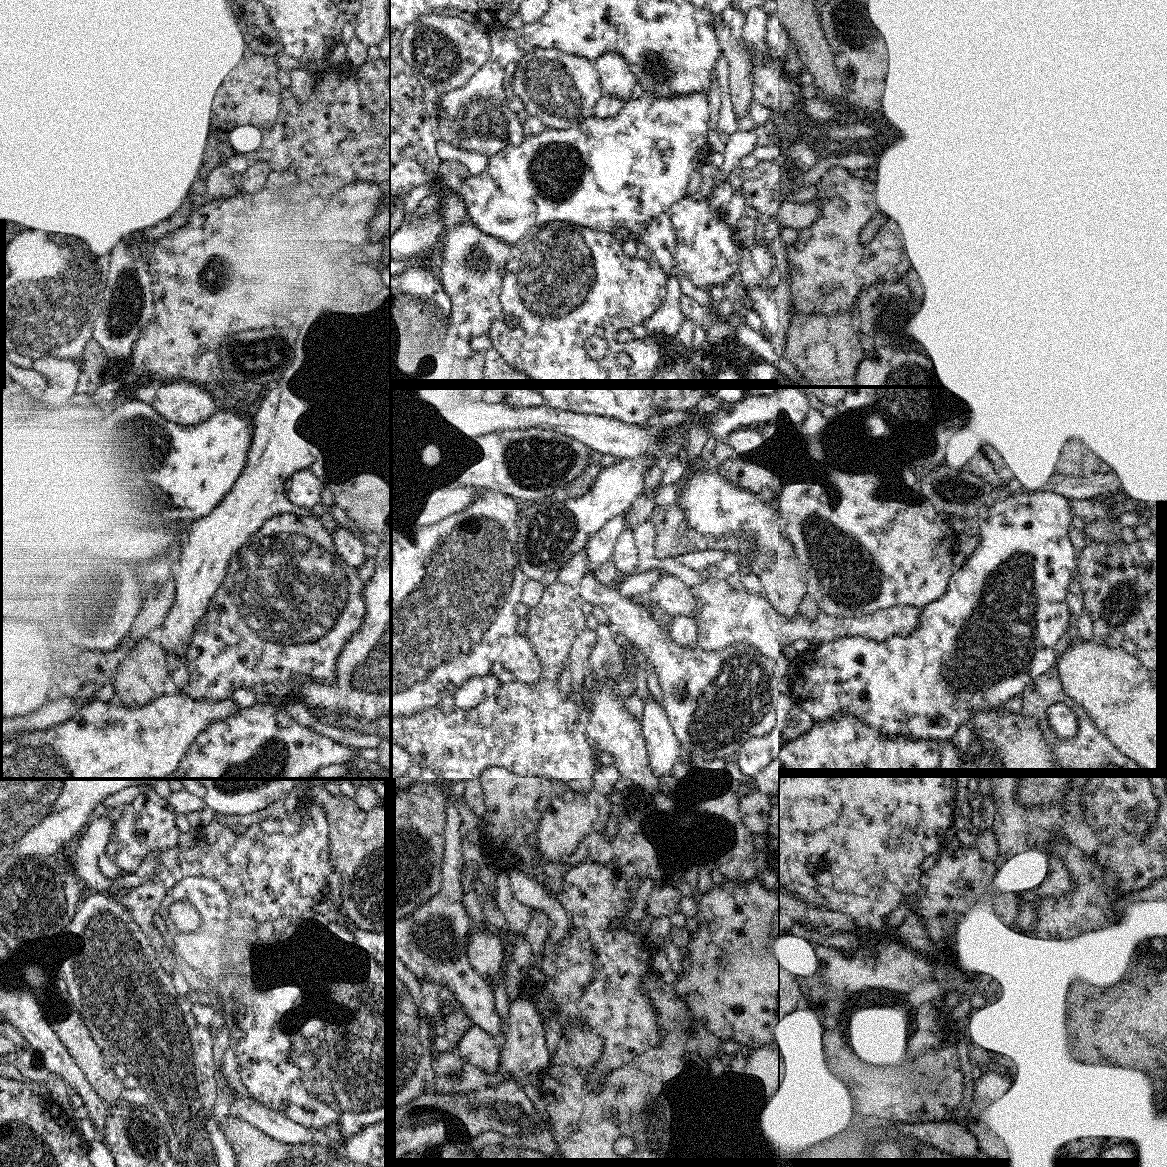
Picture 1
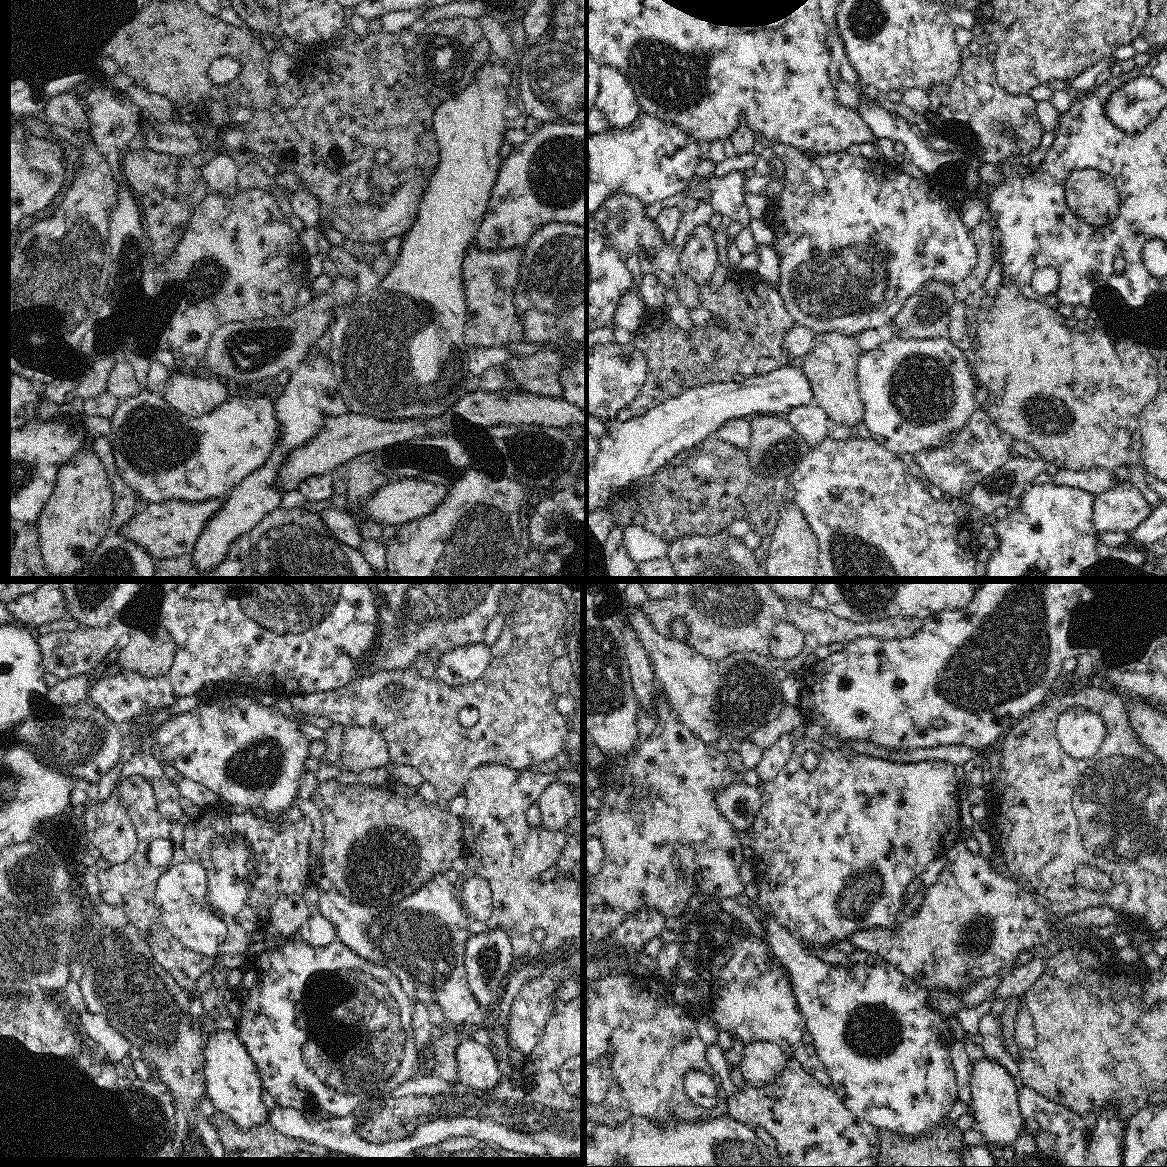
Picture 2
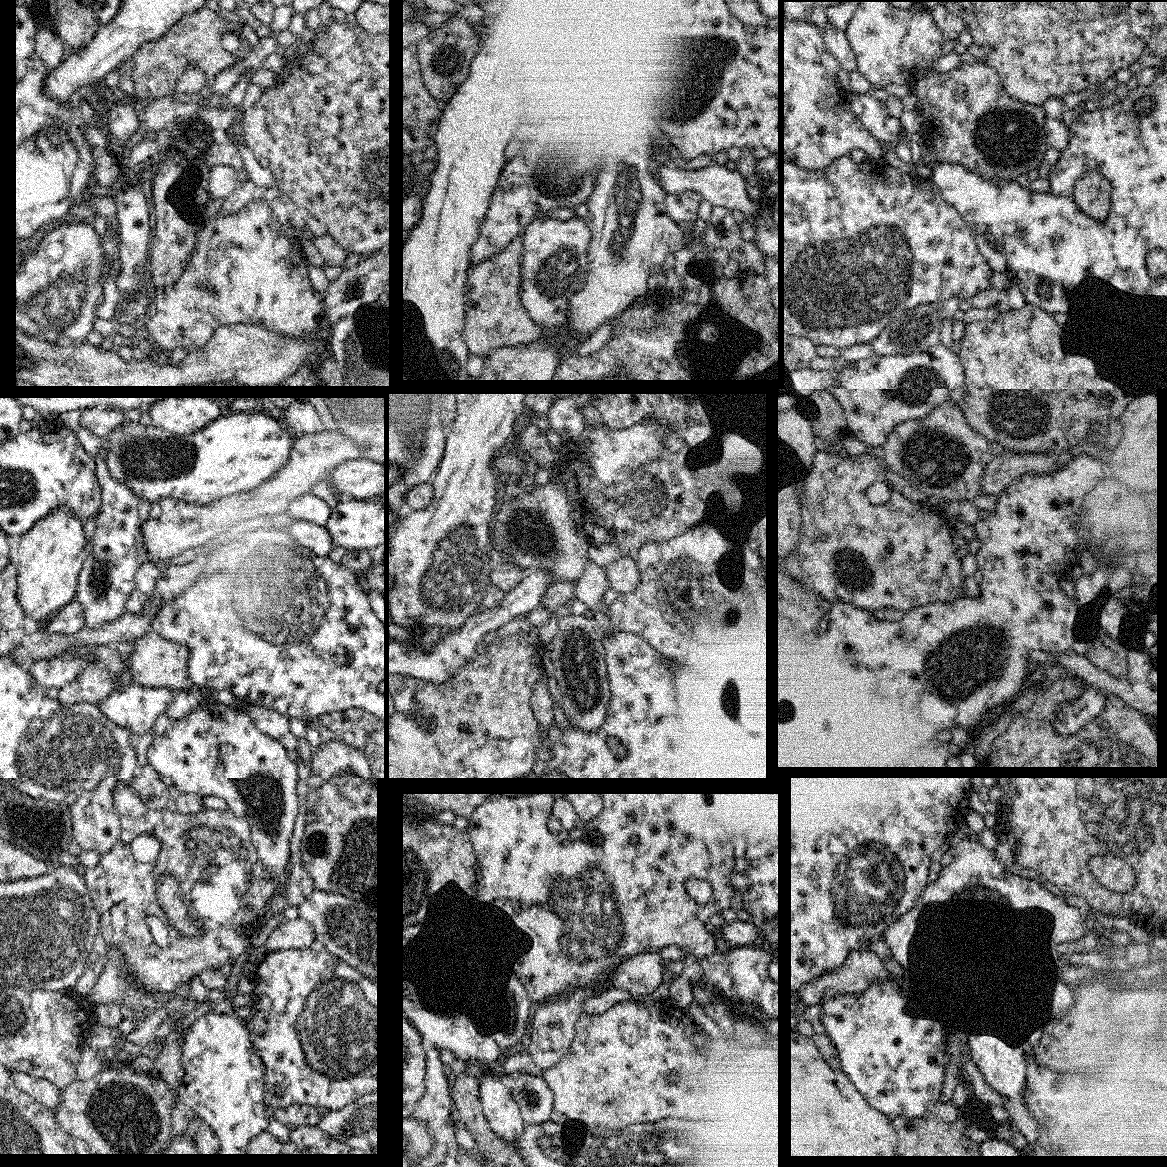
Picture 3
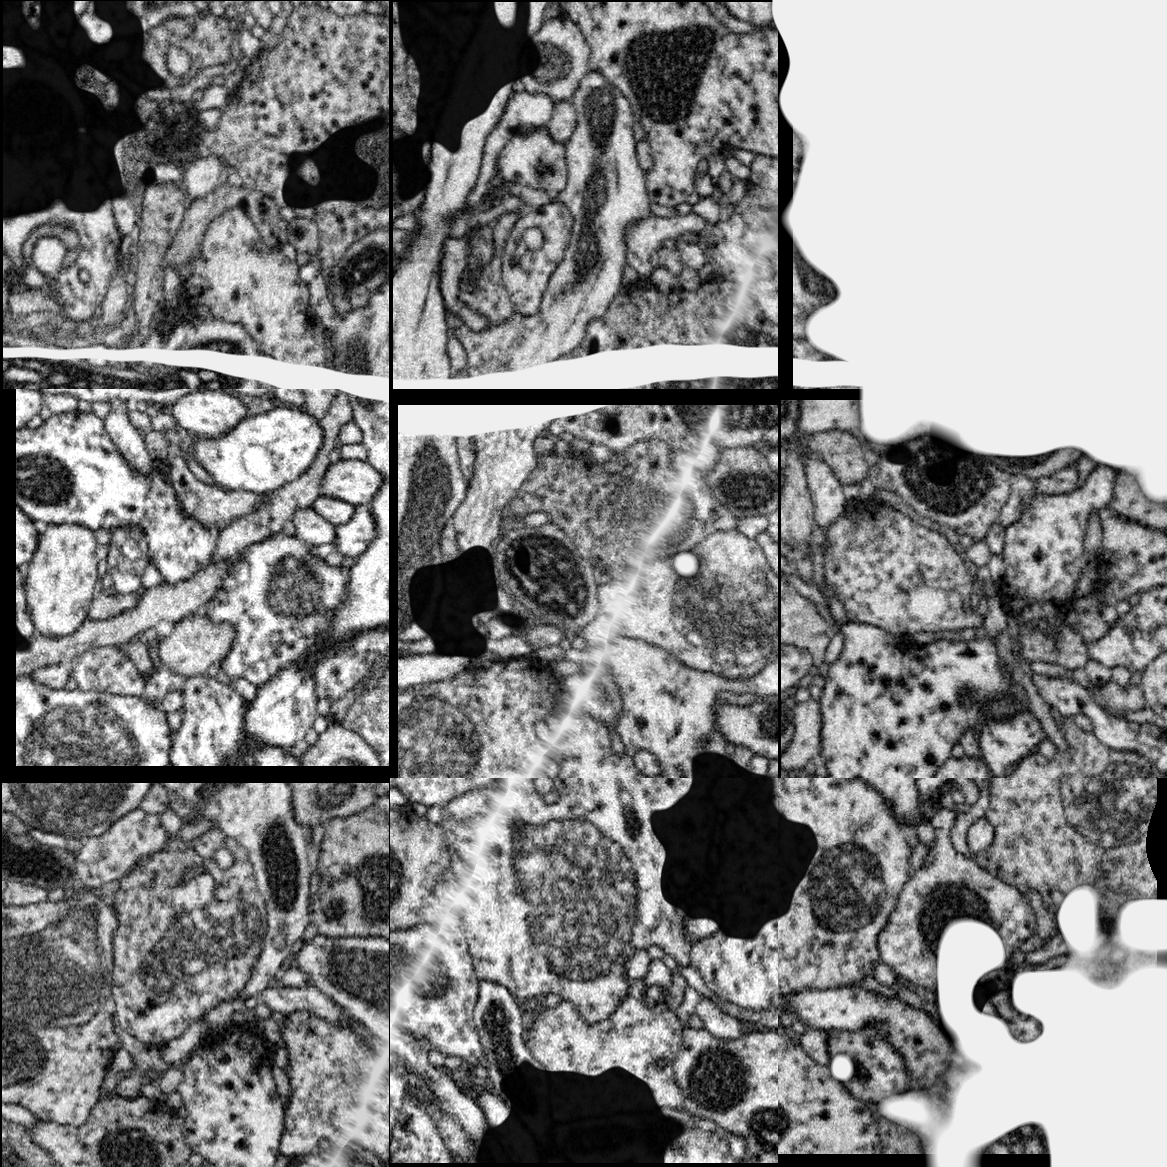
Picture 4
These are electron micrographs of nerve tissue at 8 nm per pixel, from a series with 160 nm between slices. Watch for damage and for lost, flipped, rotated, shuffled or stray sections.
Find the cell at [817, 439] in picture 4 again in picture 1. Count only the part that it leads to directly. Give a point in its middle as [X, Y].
[826, 350]

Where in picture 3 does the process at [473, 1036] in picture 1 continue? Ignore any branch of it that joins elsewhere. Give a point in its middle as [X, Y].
[503, 1114]

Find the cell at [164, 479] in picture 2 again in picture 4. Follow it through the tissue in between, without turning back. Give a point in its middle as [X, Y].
[266, 452]

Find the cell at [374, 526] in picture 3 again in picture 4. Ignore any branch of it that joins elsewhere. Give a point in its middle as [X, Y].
[352, 539]

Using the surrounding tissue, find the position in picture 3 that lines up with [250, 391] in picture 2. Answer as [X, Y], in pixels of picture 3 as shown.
[234, 407]

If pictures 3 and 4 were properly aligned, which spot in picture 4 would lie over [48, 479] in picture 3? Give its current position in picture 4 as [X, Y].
[66, 469]

